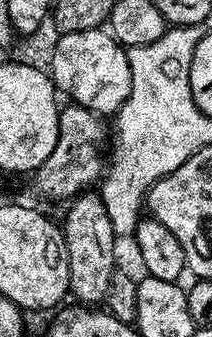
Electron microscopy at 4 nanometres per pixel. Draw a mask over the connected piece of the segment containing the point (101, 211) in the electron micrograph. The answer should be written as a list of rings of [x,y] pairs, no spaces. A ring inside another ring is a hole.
[[[83,192],[69,203],[66,219],[61,219],[62,234],[66,237],[68,248],[68,276],[70,277],[70,294],[79,303],[91,308],[105,303],[106,294],[116,273],[114,267],[114,242],[116,235],[108,212],[104,209],[101,193]]]

